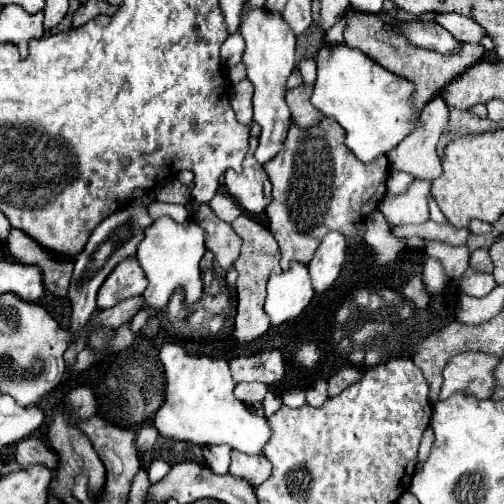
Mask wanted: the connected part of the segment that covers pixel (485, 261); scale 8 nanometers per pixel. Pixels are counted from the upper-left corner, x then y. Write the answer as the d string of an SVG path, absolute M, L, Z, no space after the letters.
M479 248L471 254L471 260L469 264L479 270L479 272L493 272L493 262L491 262L491 256L489 256L489 250L487 248Z

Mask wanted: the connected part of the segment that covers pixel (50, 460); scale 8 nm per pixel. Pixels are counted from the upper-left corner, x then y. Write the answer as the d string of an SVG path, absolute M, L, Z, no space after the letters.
M25 438L17 444L17 454L15 454L15 460L21 468L27 468L27 466L33 466L33 464L41 464L41 466L47 466L51 470L57 468L59 464L59 456L55 450L51 450L49 446L45 446L41 440L37 438Z

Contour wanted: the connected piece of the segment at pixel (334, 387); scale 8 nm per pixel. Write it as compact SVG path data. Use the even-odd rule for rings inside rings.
M341 368L329 380L329 396L341 394L345 388L349 388L349 384L355 384L357 380L361 380L361 376L363 376L363 370L359 370L359 368Z

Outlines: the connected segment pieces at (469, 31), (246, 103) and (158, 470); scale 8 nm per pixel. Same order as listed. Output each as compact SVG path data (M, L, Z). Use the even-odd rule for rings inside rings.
M437 14L435 22L441 24L445 30L449 30L461 42L479 44L481 38L485 36L485 30L479 24L475 24L475 20L461 14Z
M241 80L239 84L233 86L233 98L231 98L231 106L237 114L237 120L243 124L251 124L253 122L253 84L249 80Z
M153 460L153 462L149 464L149 468L147 468L149 482L151 482L151 484L161 482L161 480L163 480L163 476L169 472L169 468L171 468L171 466L169 466L165 460Z

